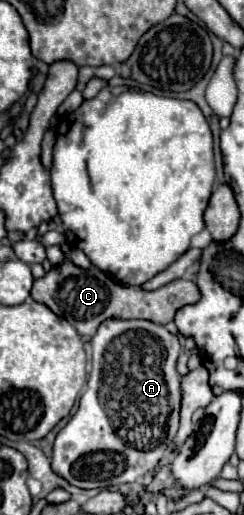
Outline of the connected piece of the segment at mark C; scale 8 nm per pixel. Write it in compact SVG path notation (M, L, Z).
M66 260L54 266L50 272L46 272L46 276L34 280L32 298L40 304L46 304L60 318L66 318L78 330L80 336L94 336L98 326L110 318L118 318L118 320L142 318L142 320L166 324L174 318L176 310L180 310L186 304L198 302L200 292L198 286L186 278L172 280L170 284L152 292L142 290L140 286L122 286L96 266L82 270L74 266L70 260Z

